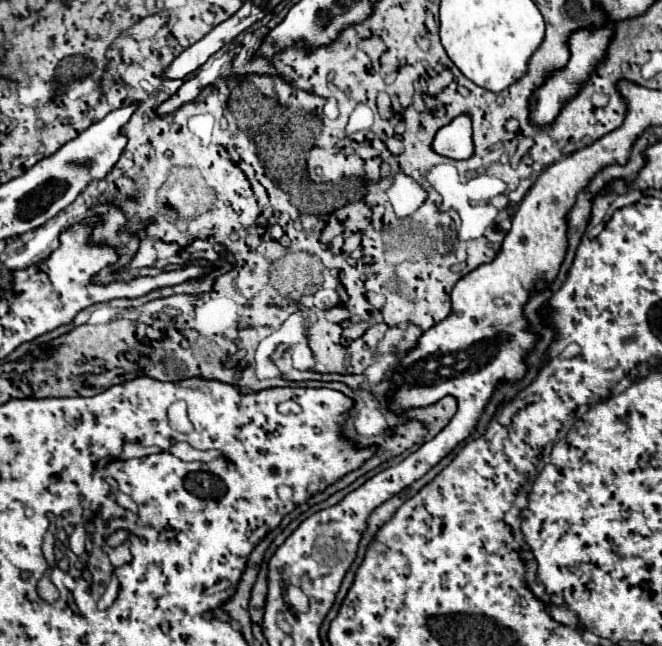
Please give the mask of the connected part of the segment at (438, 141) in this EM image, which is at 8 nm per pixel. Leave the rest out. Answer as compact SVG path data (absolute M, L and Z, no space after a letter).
M463 114L463 116L457 116L451 124L443 126L433 140L433 150L453 160L469 158L473 154L471 118Z

